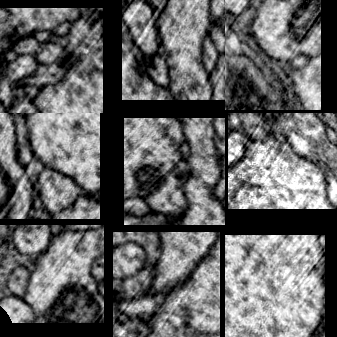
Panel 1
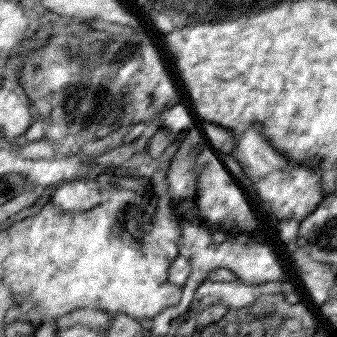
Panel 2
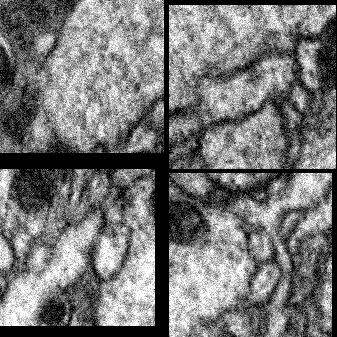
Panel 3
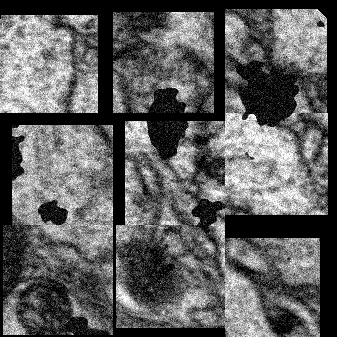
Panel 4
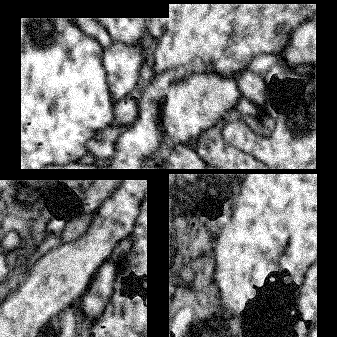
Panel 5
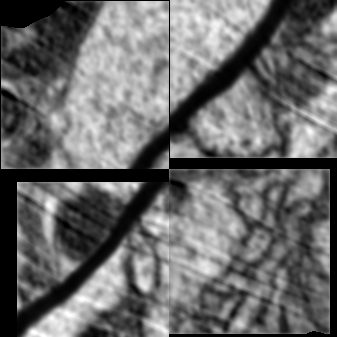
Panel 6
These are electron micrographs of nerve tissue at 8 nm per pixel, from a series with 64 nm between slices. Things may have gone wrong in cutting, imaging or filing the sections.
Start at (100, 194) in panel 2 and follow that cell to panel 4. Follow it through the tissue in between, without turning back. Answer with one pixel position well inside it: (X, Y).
(236, 248)

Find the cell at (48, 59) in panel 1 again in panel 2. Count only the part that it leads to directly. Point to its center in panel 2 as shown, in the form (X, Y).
(97, 320)

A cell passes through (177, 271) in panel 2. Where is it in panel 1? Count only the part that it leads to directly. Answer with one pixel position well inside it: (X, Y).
(56, 191)

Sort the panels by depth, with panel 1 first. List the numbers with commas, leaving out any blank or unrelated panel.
1, 5, 4, 6, 3, 2

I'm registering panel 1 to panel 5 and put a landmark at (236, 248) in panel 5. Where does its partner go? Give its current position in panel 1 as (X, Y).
(301, 173)

